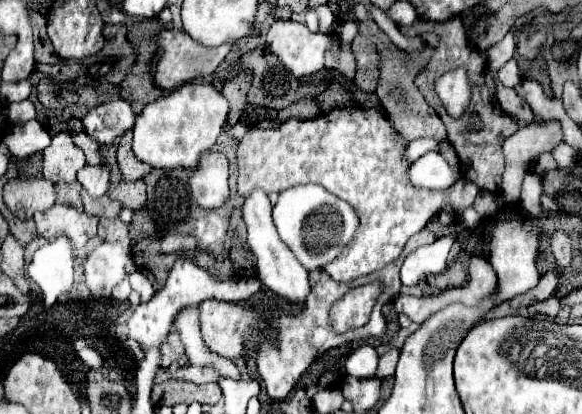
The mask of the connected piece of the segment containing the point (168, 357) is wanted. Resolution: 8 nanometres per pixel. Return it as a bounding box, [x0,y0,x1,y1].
[161,327,189,369]

